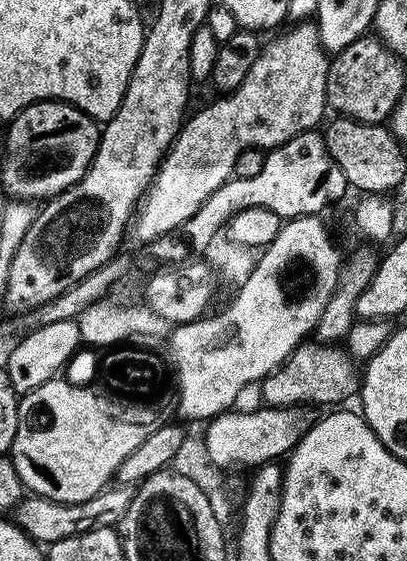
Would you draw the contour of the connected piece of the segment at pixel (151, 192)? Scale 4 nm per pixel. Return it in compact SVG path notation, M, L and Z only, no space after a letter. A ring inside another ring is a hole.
M299 22L288 30L284 36L279 36L276 40L271 40L262 45L259 49L259 57L257 62L253 62L253 70L249 70L249 74L245 78L245 82L241 82L241 86L236 92L229 92L218 97L219 101L216 104L207 104L200 110L196 116L188 115L185 123L179 130L179 135L175 137L171 147L167 150L167 155L159 163L159 167L155 169L155 177L151 179L151 185L147 187L146 192L143 193L138 205L137 211L133 216L133 236L139 239L139 242L146 242L148 240L156 240L158 236L165 236L168 232L174 232L183 227L184 222L189 218L193 218L193 214L197 214L197 210L209 198L209 194L213 194L213 190L217 190L217 186L221 186L229 179L232 179L235 163L237 158L245 150L250 148L262 148L270 150L279 147L279 145L289 142L297 134L302 132L309 132L318 129L320 126L319 119L322 118L323 112L328 111L327 107L327 66L329 63L329 54L319 45L319 28L314 22Z

